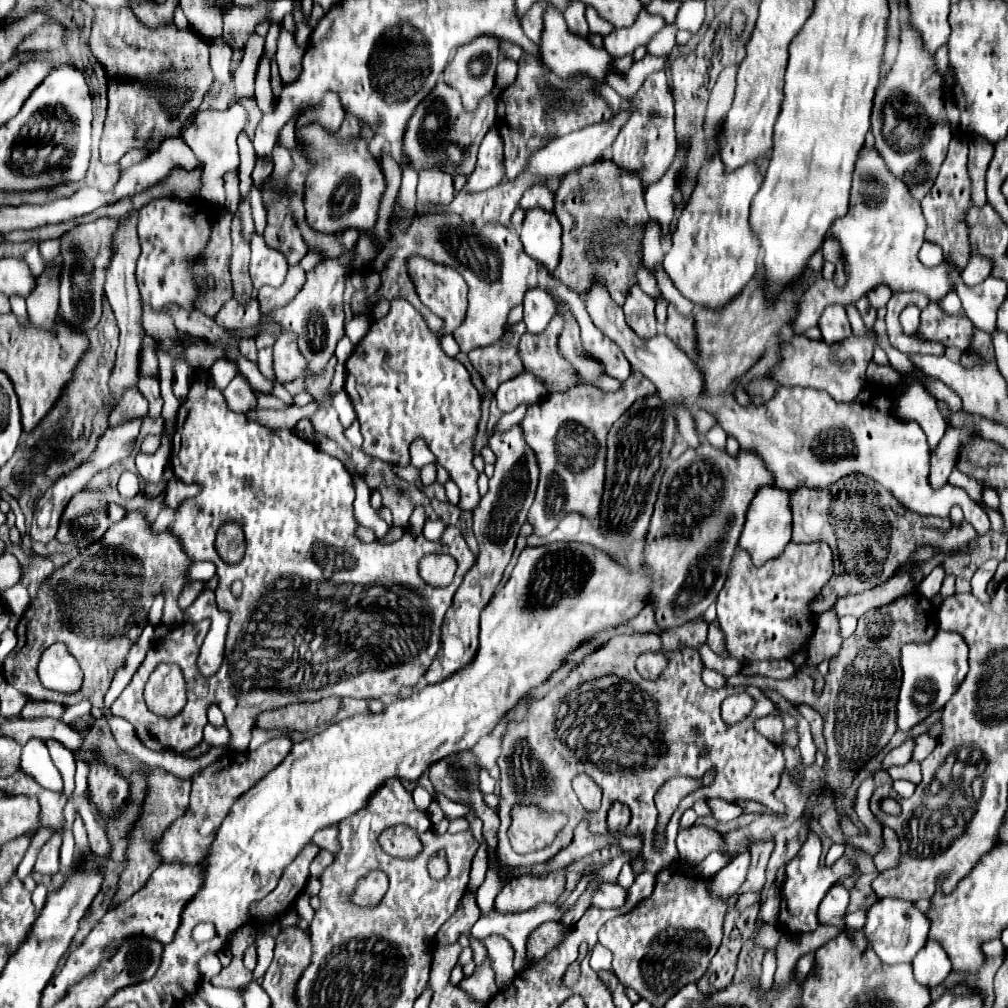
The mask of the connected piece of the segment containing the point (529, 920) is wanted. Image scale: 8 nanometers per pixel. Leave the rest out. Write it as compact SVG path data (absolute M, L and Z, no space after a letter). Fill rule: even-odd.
M542 903L540 907L536 909L530 909L526 913L508 913L508 915L502 915L498 913L496 909L494 911L488 911L486 915L482 915L476 925L472 927L472 937L476 939L486 939L488 935L502 935L506 937L512 945L514 945L514 951L516 951L516 957L514 957L514 971L522 971L524 965L526 965L526 939L528 935L544 921L560 921L560 917L564 915L566 911L560 909L560 905L552 903L552 905L546 905Z

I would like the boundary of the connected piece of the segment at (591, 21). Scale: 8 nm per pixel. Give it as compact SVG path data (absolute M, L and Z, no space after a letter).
M592 7L586 9L586 19L588 19L588 25L590 25L590 31L592 31L592 33L608 35L608 33L614 31L614 25L608 23L606 19L602 19L602 17L596 13L596 9L592 9Z

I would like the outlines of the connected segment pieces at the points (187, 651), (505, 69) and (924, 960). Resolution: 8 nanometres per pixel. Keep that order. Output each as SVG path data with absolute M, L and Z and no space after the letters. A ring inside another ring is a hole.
M196 373L188 401L182 407L186 409L186 415L178 421L170 463L174 475L178 473L178 479L186 485L200 485L200 493L186 497L178 505L176 517L168 529L178 543L182 543L182 549L186 549L186 555L190 555L192 561L210 561L216 565L216 575L220 579L214 591L216 605L220 611L230 613L224 661L212 677L204 677L198 671L196 659L210 629L210 621L172 627L170 633L156 641L156 645L146 653L132 683L112 703L110 713L128 719L136 729L136 737L146 747L166 747L184 753L202 741L202 731L208 723L208 707L218 705L234 739L234 745L230 741L230 747L242 751L244 747L236 747L240 711L252 717L254 709L266 711L288 703L318 701L332 695L380 699L382 695L394 695L394 683L402 683L402 667L408 667L406 673L412 675L408 681L404 677L404 683L416 683L440 649L444 613L464 575L476 561L462 533L456 527L446 527L438 541L428 541L424 535L414 537L412 533L404 533L404 537L392 545L378 545L378 541L362 543L354 535L352 475L338 459L318 451L314 441L296 435L294 429L268 429L248 421L246 415L232 413L222 391L206 373ZM226 519L238 521L246 535L246 555L236 567L222 563L214 549L216 531ZM428 553L450 555L456 559L458 569L448 587L430 587L418 577L418 555ZM334 575L338 583L386 583L387 588L402 585L410 591L418 591L422 607L414 607L410 613L374 611L376 615L370 609L370 621L362 619L364 623L360 623L358 613L340 615L340 611L324 611L324 633L318 633L318 627L312 627L312 631L304 631L308 637L302 637L302 623L296 623L296 619L294 625L292 621L288 623L284 635L276 635L274 625L278 623L270 613L254 621L260 599L276 591L274 585L278 579L292 577L302 579L304 583L322 583L332 581ZM236 579L244 583L240 597L234 597L230 591L230 585ZM276 637L288 637L280 641L292 641L292 649L280 649ZM164 661L180 665L186 677L188 703L184 711L172 719L154 715L142 697L150 673Z
M502 59L498 63L498 71L496 71L496 85L500 89L506 89L508 85L514 83L516 79L516 61L510 61L510 59Z
M932 939L918 951L912 965L914 965L914 977L918 979L918 983L930 989L940 985L952 969L948 955L942 951L938 941L932 941Z

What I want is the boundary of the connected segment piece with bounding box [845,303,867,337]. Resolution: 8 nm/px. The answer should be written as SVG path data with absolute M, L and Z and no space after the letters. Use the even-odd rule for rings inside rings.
M852 303L845 307L852 328L853 335L856 337L866 337L867 328L862 320L862 317L855 307L855 303Z

